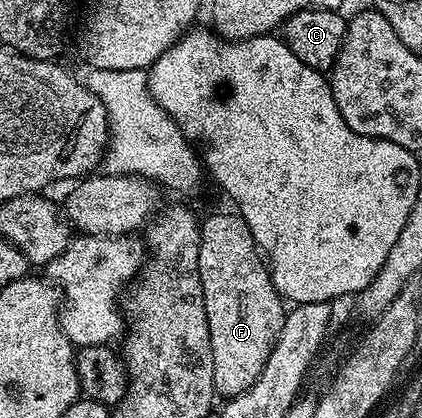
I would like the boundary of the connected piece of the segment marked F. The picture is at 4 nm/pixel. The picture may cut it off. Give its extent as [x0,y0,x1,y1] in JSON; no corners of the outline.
[199,213,287,399]

